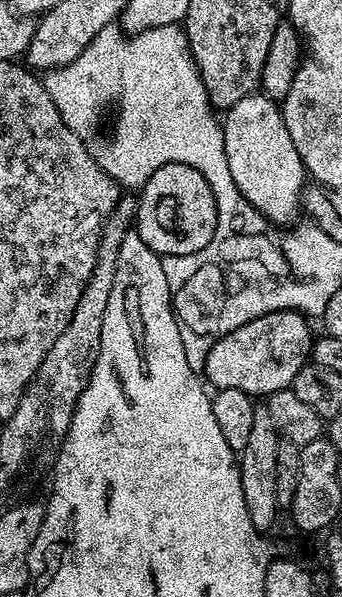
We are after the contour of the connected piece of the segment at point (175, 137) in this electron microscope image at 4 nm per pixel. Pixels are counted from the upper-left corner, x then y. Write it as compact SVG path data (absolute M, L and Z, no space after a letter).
M168 24L149 28L145 32L136 33L130 40L133 40L130 44L121 44L118 48L109 44L105 52L96 52L96 47L90 46L75 58L75 62L44 73L45 89L47 94L51 94L51 102L55 102L63 122L67 122L67 126L76 136L88 137L88 132L97 128L101 108L107 107L114 100L115 103L121 104L121 109L113 120L113 133L110 134L109 141L101 149L96 149L95 159L104 172L108 172L119 182L122 189L140 189L149 181L151 174L165 164L190 164L207 178L217 212L232 214L237 222L241 222L239 228L259 228L261 222L267 222L268 219L258 208L249 205L247 198L243 198L243 194L235 186L235 178L231 178L231 170L227 167L223 130L218 117L217 120L213 117L215 109L209 102L201 75L197 73L197 63L189 55L189 39L185 36L184 27L181 24Z

